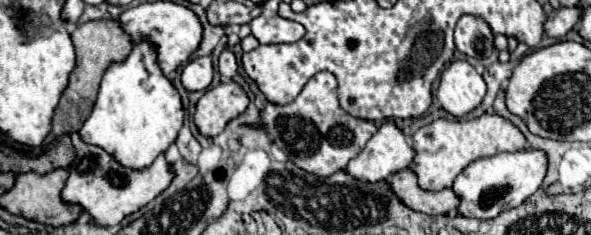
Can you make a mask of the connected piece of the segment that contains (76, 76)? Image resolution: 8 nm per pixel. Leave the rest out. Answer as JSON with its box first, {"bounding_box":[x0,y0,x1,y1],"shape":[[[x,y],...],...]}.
{"bounding_box":[52,21,132,139],"shape":[[[88,21],[88,23],[82,23],[72,33],[72,43],[76,47],[76,67],[74,67],[74,71],[70,75],[70,83],[68,83],[68,87],[66,87],[64,95],[60,97],[60,103],[56,107],[52,139],[80,131],[82,123],[90,117],[90,111],[94,107],[98,87],[100,87],[100,81],[102,81],[102,75],[106,73],[106,67],[110,67],[110,63],[118,63],[118,61],[126,59],[126,55],[130,55],[130,51],[132,51],[132,41],[120,29],[118,21]]]}

